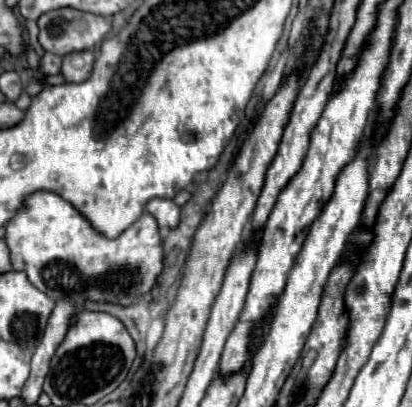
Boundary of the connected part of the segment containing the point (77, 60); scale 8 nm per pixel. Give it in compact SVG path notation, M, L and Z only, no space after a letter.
M82 50L82 52L72 52L64 56L62 64L62 74L66 76L66 82L82 82L90 78L94 66L94 52L92 50Z

